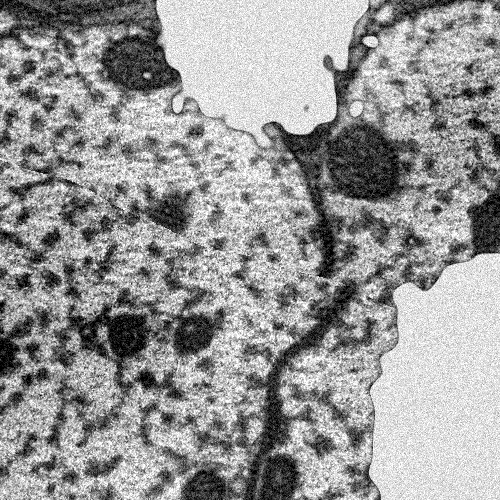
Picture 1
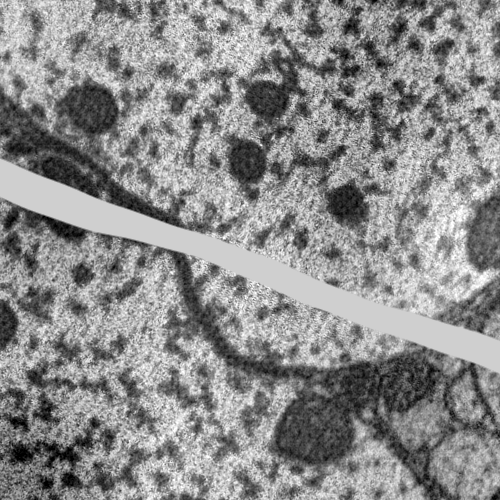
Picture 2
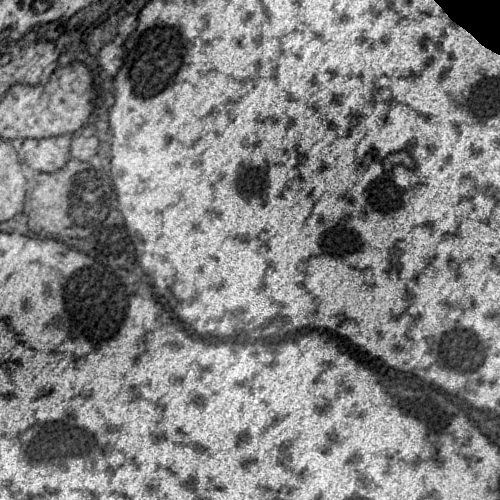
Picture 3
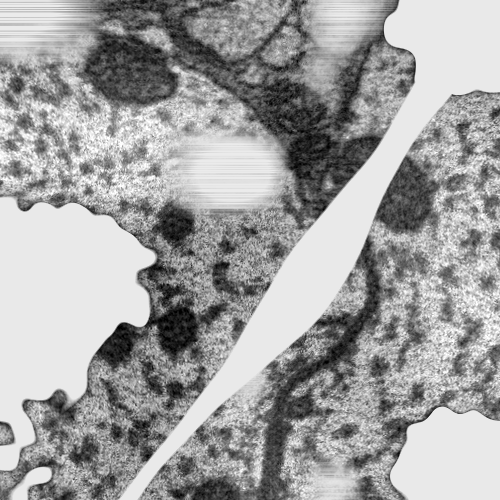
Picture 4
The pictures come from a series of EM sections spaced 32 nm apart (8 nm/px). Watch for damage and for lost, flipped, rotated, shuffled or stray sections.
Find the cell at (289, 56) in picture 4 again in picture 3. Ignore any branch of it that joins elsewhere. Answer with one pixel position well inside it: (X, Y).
(49, 155)

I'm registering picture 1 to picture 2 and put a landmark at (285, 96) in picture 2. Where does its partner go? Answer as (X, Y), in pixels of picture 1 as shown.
(117, 320)

